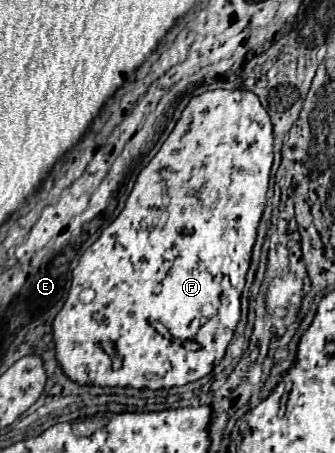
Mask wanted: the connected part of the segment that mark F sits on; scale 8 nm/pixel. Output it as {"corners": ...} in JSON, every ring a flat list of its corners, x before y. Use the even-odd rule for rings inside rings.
{"corners":[[215,89,215,91,205,91,199,97,193,97,189,105,185,107,181,119,177,121,173,133,167,137,163,143,161,151,151,159,151,163,139,173,135,187,127,199,125,209,121,215,101,233,101,237,81,255,79,265,73,271,73,283,69,289,69,297,57,317,53,319,53,337,57,343,57,363,61,365,63,373,79,383,79,385,97,385,97,387,133,387,133,389,171,389,171,387,181,387,185,383,193,383,205,375,212,372,217,361,223,359,229,341,231,341,235,327,239,323,239,297,245,285,245,275,249,269,251,261,251,249,255,243,257,235,257,225,267,201,267,185,269,185,269,171,273,165,273,129,271,129,271,119,267,111,261,107,259,99,255,93,247,89,237,89,237,91,227,91,227,89],[67,307,77,307,77,309,87,309,95,311,93,323,79,323,79,319,71,319,67,315],[109,341,121,355,121,369,113,371,111,369,111,359,109,355,101,349,99,343]]}

